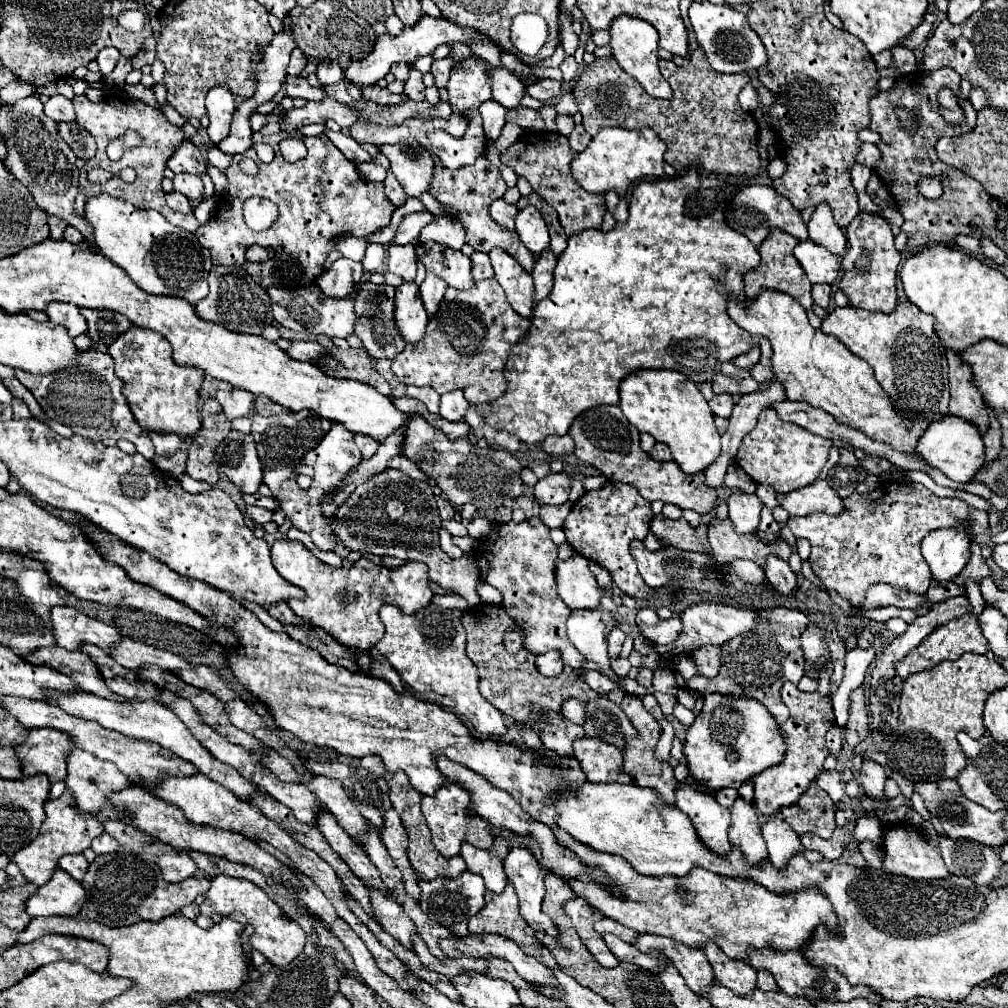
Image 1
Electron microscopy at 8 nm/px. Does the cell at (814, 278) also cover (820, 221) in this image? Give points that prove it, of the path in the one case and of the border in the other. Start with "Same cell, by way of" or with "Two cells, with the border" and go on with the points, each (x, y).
Two cells, with the border (808, 239), (811, 239), (815, 244), (824, 246), (829, 252), (841, 258)

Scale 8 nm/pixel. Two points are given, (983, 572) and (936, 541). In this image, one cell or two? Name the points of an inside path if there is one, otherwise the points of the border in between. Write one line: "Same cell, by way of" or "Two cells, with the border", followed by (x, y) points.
Two cells, with the border (954, 581), (956, 577), (959, 577), (959, 574), (962, 574), (963, 568), (969, 562), (972, 541)

